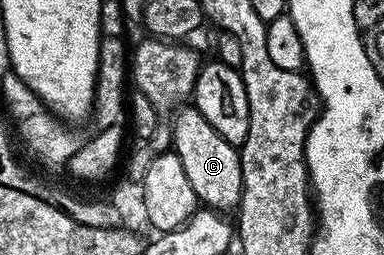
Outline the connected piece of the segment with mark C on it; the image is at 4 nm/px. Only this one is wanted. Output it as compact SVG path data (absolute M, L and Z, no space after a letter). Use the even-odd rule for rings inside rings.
M188 105L175 112L172 123L172 147L182 161L182 169L186 169L186 178L189 179L197 200L205 208L221 213L228 213L231 207L232 210L239 208L242 197L240 152L230 145L230 141L220 136L218 129L214 129L214 125L210 125L210 121L202 117L196 106Z

